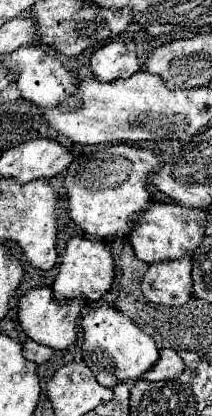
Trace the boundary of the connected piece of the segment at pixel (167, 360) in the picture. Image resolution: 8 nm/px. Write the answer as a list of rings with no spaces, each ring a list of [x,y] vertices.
[[[161,353],[155,367],[145,373],[145,379],[147,381],[169,381],[169,379],[179,377],[183,369],[185,369],[185,363],[177,353]]]

